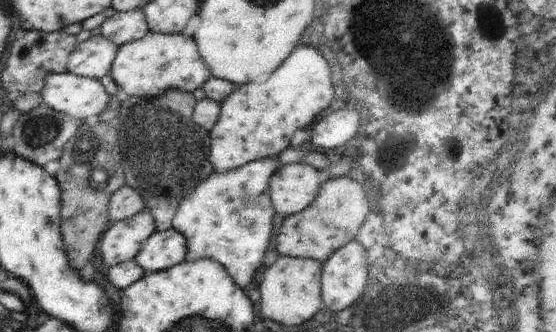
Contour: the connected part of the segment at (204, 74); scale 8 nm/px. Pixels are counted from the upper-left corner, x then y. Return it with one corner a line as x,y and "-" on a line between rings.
149,31
139,40
119,46
109,74
119,90
143,99
159,98
168,90
194,93
210,79
211,71
200,55
195,38
185,34
161,34

